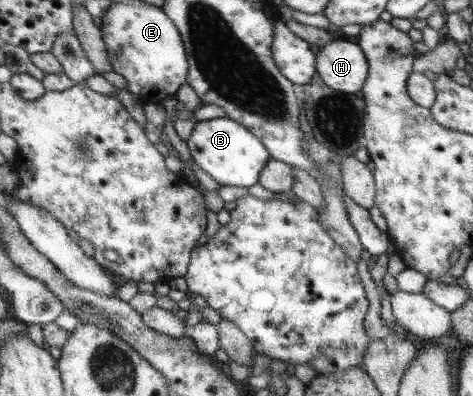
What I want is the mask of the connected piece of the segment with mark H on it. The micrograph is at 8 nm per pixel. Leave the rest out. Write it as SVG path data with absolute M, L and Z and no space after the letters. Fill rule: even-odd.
M346 39L332 40L320 47L315 65L326 86L346 94L360 95L369 73L360 45Z

